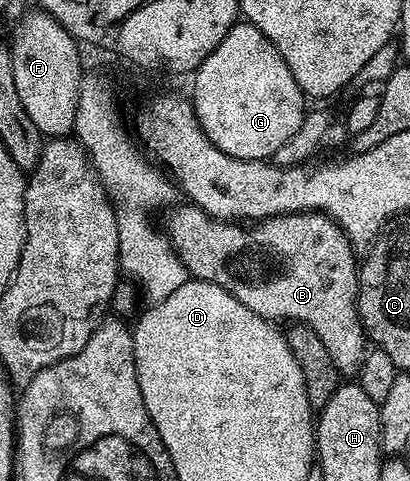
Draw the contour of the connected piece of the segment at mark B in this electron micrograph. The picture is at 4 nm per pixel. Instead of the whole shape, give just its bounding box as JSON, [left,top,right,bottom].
[166,204,366,375]

